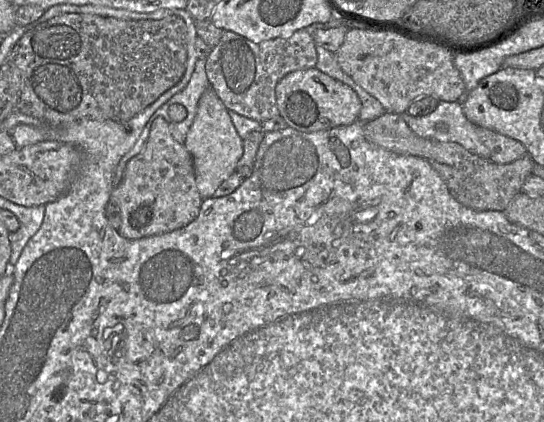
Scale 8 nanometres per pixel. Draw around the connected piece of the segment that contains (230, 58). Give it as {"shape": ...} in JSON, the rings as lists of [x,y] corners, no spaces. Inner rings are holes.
{"shape":[[[305,29],[295,31],[289,37],[278,37],[254,43],[249,39],[225,30],[219,43],[206,59],[206,74],[228,110],[263,122],[280,115],[275,88],[287,74],[316,67],[318,54],[316,43]]]}

